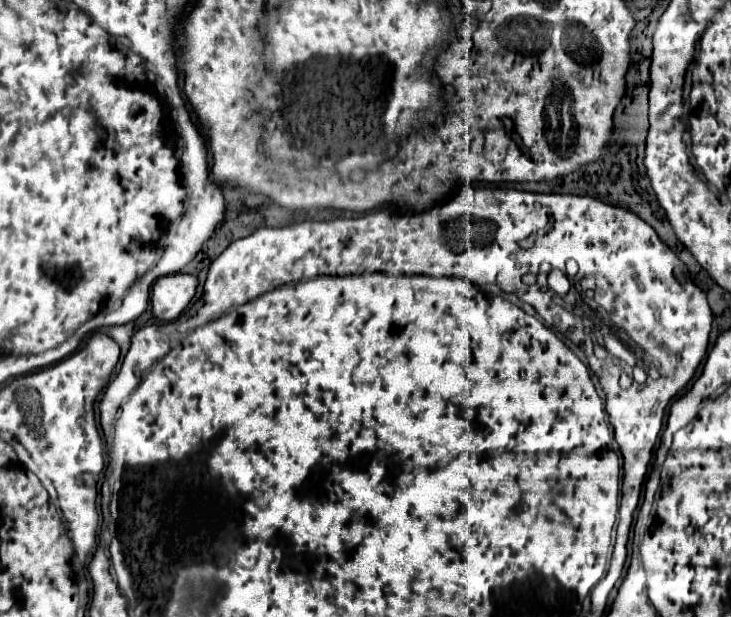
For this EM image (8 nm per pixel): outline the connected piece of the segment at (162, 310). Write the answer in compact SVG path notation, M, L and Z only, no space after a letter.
M169 274L161 276L151 290L153 314L163 320L175 320L191 302L197 290L197 278L191 274Z

